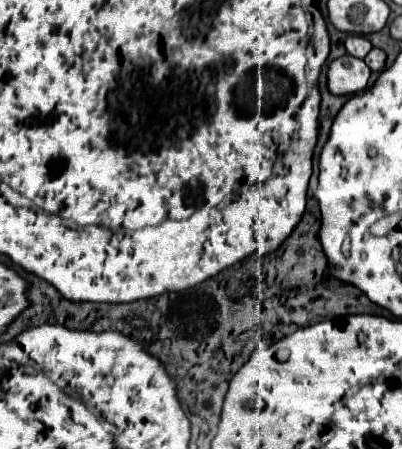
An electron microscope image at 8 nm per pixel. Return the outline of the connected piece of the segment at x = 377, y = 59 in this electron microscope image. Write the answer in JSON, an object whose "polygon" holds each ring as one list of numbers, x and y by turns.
{"polygon":[[373,48,369,54,367,54,367,58,365,58,365,62,367,62,367,66,373,70,373,72,381,72,383,68,385,68,385,52,383,50,379,50,379,48]]}

